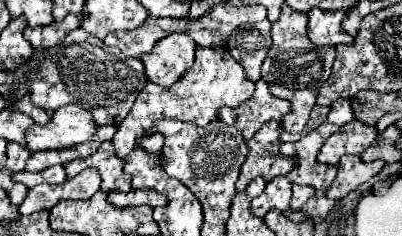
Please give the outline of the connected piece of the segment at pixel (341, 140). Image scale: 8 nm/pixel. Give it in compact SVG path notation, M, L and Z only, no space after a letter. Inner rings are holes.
M352 119L350 123L340 127L340 131L332 133L324 141L324 145L318 153L318 163L338 165L342 155L346 155L346 153L360 155L364 149L368 149L374 143L376 137L378 137L376 127L360 123L358 119Z

